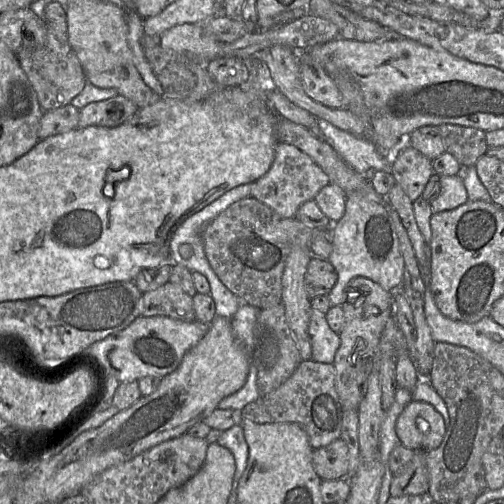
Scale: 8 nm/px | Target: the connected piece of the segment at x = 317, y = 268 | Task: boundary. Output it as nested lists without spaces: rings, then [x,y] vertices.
[[[312,257],[305,273],[304,289],[310,300],[328,295],[337,282],[337,272],[327,259]]]

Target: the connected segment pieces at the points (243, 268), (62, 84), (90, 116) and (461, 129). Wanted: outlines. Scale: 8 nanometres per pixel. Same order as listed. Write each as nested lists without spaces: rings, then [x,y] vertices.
[[[243,198],[221,212],[202,232],[206,258],[220,281],[238,299],[258,309],[282,303],[285,262],[295,248],[309,251],[316,233],[330,228],[309,227],[295,217],[283,218],[255,198]]]
[[[57,2],[49,3],[43,11],[47,28],[45,44],[35,51],[20,49],[16,57],[20,67],[33,87],[44,112],[71,104],[84,89],[87,78],[68,39],[67,17],[64,8]]]
[[[121,95],[106,101],[90,103],[80,110],[78,128],[115,128],[130,120],[138,109],[135,103]]]
[[[454,124],[436,127],[444,142],[445,152],[452,154],[463,168],[474,166],[488,150],[483,130]]]

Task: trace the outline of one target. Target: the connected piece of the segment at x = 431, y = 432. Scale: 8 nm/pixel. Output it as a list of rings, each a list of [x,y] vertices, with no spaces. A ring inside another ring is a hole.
[[[411,400],[400,413],[395,424],[399,443],[414,451],[437,448],[446,432],[443,416],[433,405]]]

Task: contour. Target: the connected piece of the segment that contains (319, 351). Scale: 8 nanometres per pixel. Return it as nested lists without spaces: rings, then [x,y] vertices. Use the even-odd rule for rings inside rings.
[[[311,309],[308,333],[311,340],[311,360],[332,364],[340,345],[340,336],[327,323],[324,313]]]

